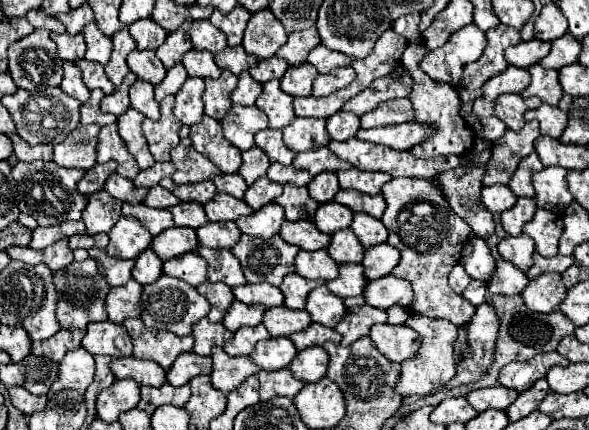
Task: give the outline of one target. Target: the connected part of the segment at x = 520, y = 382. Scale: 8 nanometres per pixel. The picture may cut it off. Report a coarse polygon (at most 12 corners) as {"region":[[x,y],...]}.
{"region":[[558,352],[512,362],[498,382],[516,392],[528,390],[552,366],[566,366]]}

